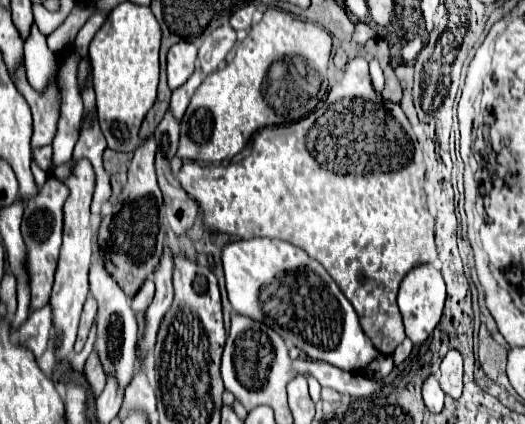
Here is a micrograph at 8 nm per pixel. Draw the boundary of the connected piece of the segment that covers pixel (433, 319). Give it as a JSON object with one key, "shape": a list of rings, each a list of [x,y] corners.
{"shape":[[[421,264],[403,278],[399,286],[397,304],[399,304],[406,336],[413,344],[422,344],[433,334],[433,330],[437,328],[441,320],[445,298],[447,298],[447,292],[445,292],[443,276],[431,264]]]}

